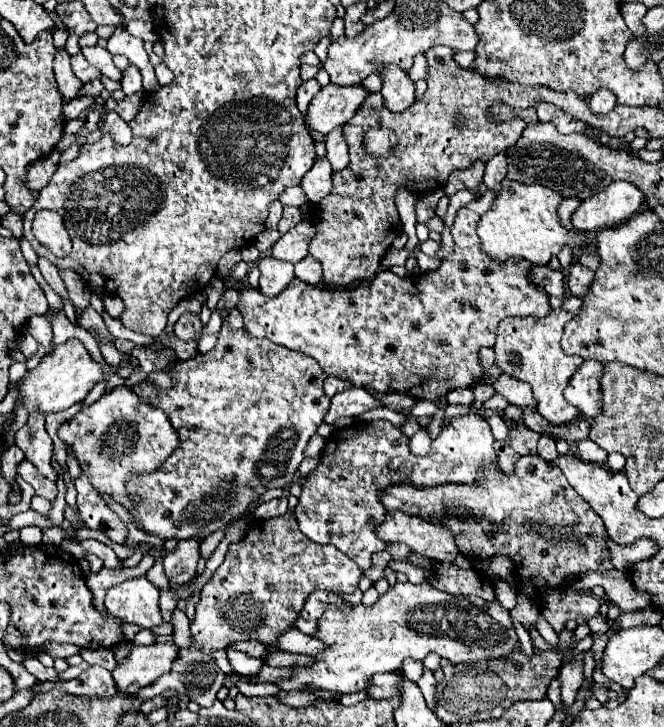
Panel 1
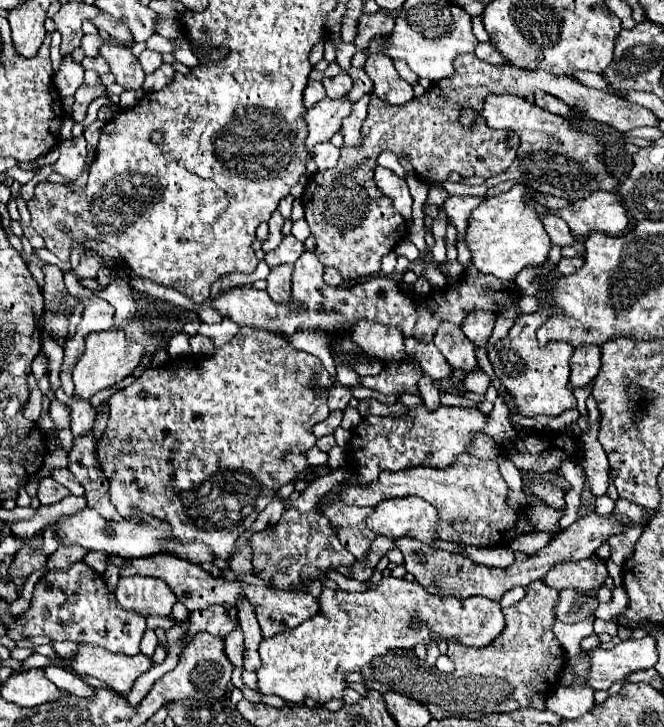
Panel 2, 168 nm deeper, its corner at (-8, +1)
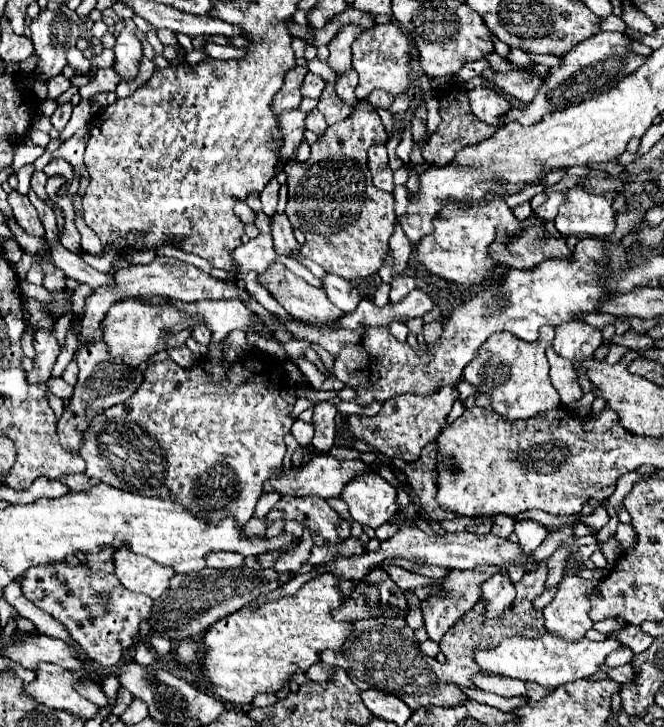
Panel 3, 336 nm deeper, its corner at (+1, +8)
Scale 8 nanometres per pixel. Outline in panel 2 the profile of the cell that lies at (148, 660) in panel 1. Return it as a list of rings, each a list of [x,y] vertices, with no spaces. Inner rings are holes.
[[[77,644],[77,652],[67,660],[65,668],[79,676],[93,676],[107,682],[119,694],[129,694],[133,682],[153,666],[145,654],[125,656],[103,650],[101,646]]]

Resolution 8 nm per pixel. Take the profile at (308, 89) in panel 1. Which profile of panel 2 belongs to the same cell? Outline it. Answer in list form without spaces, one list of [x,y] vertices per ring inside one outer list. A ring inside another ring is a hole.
[[[309,80],[305,92],[303,92],[303,104],[305,108],[311,108],[313,104],[317,104],[319,100],[325,98],[325,90],[323,90],[323,84],[317,82],[317,80]]]

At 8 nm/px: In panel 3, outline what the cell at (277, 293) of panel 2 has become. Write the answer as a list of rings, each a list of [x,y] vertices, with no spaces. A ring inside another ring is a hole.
[[[272,263],[264,273],[258,275],[258,283],[268,289],[268,293],[294,317],[310,325],[324,325],[324,327],[334,327],[334,319],[342,317],[342,311],[334,307],[334,303],[328,301],[326,293],[320,287],[308,285],[302,277],[296,277],[290,269],[286,269],[282,263]]]

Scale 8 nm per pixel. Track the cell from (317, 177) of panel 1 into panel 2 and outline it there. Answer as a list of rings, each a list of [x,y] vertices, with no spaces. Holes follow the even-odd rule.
[[[321,142],[319,146],[313,148],[313,154],[315,154],[317,170],[327,170],[327,168],[335,168],[337,166],[339,148],[335,148],[331,142]]]

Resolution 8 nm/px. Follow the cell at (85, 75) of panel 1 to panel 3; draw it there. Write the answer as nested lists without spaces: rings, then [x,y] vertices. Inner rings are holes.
[[[104,49],[100,55],[94,55],[90,61],[92,61],[92,67],[96,67],[96,69],[110,67],[114,63],[114,53],[112,53],[112,49]]]

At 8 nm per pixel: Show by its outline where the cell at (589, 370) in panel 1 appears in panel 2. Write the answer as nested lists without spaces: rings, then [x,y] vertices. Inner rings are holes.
[[[577,346],[571,356],[571,382],[575,388],[589,384],[601,368],[601,348],[599,346]]]

